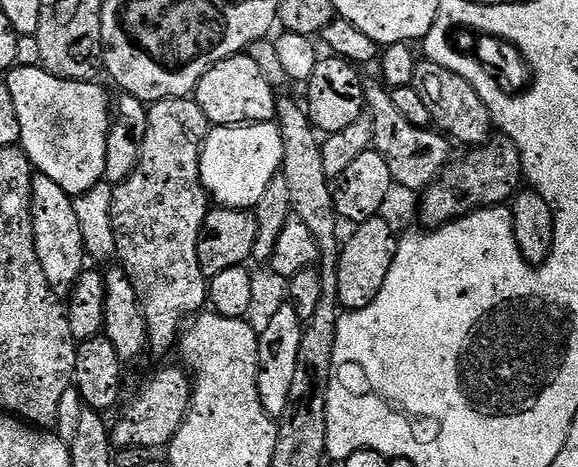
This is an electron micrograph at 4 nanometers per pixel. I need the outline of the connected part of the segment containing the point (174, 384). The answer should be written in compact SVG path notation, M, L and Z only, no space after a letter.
M183 367L180 368L162 369L153 380L141 386L140 393L128 405L123 405L124 413L117 418L116 424L114 420L110 428L113 449L167 449L174 434L178 434L184 415L188 412L188 405L192 402L193 377Z

